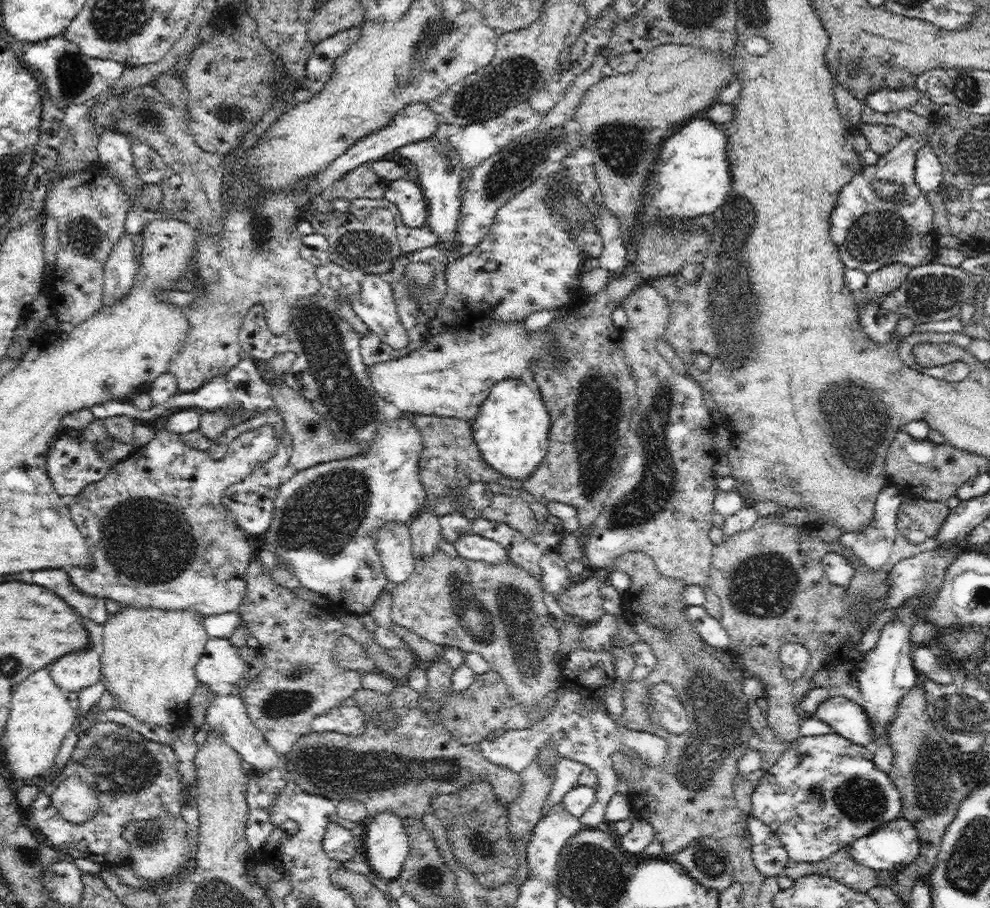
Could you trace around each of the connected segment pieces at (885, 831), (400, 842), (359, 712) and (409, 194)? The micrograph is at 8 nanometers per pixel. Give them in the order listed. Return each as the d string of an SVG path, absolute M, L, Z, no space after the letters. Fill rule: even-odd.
M904 818L888 820L884 824L880 824L879 828L869 836L858 838L850 848L850 856L864 866L873 868L874 870L888 870L890 874L900 872L901 868L908 866L920 853L921 843L920 836L916 828Z
M382 812L365 825L365 856L370 866L379 877L397 880L411 845L404 820L390 812Z
M354 697L339 702L332 710L317 716L311 730L319 733L338 732L355 737L365 731L365 714Z
M399 178L387 182L385 197L398 207L407 227L418 228L427 222L428 206L417 180Z

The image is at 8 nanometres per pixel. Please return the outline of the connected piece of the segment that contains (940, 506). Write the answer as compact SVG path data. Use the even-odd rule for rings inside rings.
M904 494L897 514L897 530L912 544L934 538L951 510L945 501L928 501Z

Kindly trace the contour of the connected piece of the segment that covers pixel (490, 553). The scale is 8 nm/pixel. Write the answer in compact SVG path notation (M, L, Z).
M474 532L459 534L452 544L458 555L468 560L482 561L488 565L498 565L509 560L508 551L499 542Z

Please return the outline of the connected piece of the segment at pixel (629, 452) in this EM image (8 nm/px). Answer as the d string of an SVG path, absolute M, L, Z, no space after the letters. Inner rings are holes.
M645 283L624 298L619 306L628 316L627 329L622 333L621 341L626 363L636 377L639 401L632 413L625 441L626 454L620 463L617 480L593 522L595 529L590 531L583 549L584 556L591 568L603 570L612 567L624 552L642 551L652 557L660 575L679 578L686 586L699 584L706 587L710 582L711 556L716 545L708 534L718 522L713 507L714 489L717 488L713 469L718 456L714 450L716 426L704 404L702 387L688 376L678 374L657 350L656 340L663 337L672 316L668 299Z

